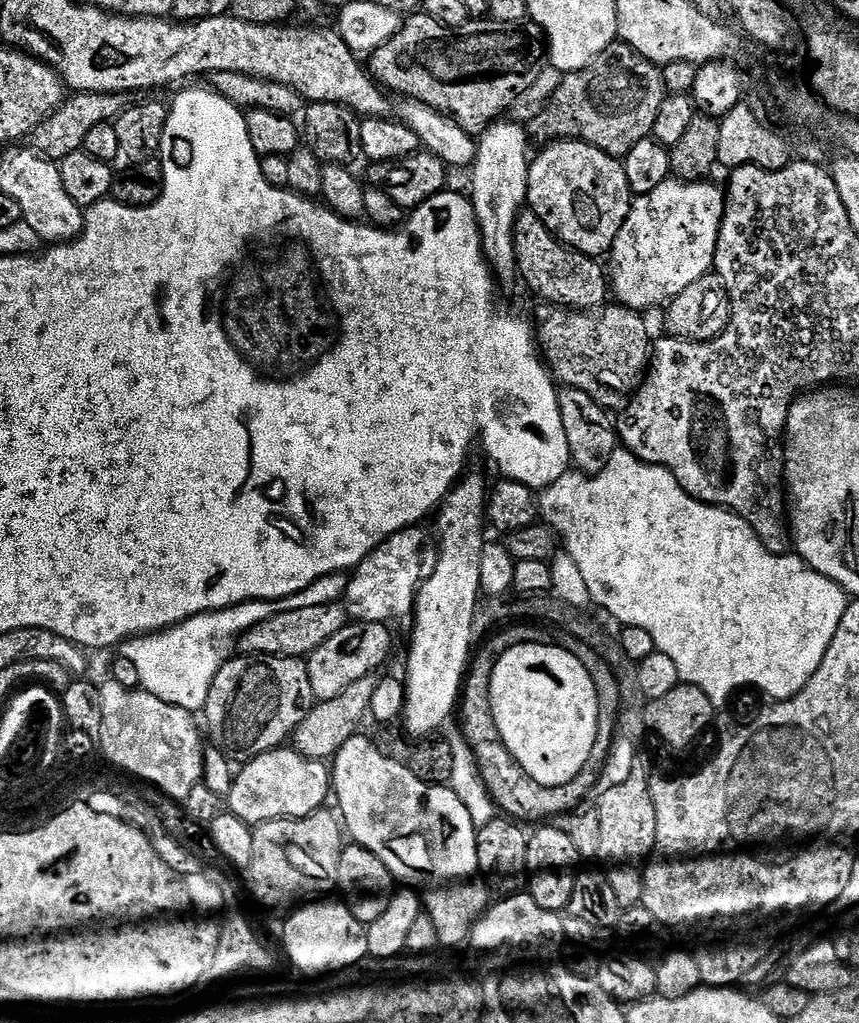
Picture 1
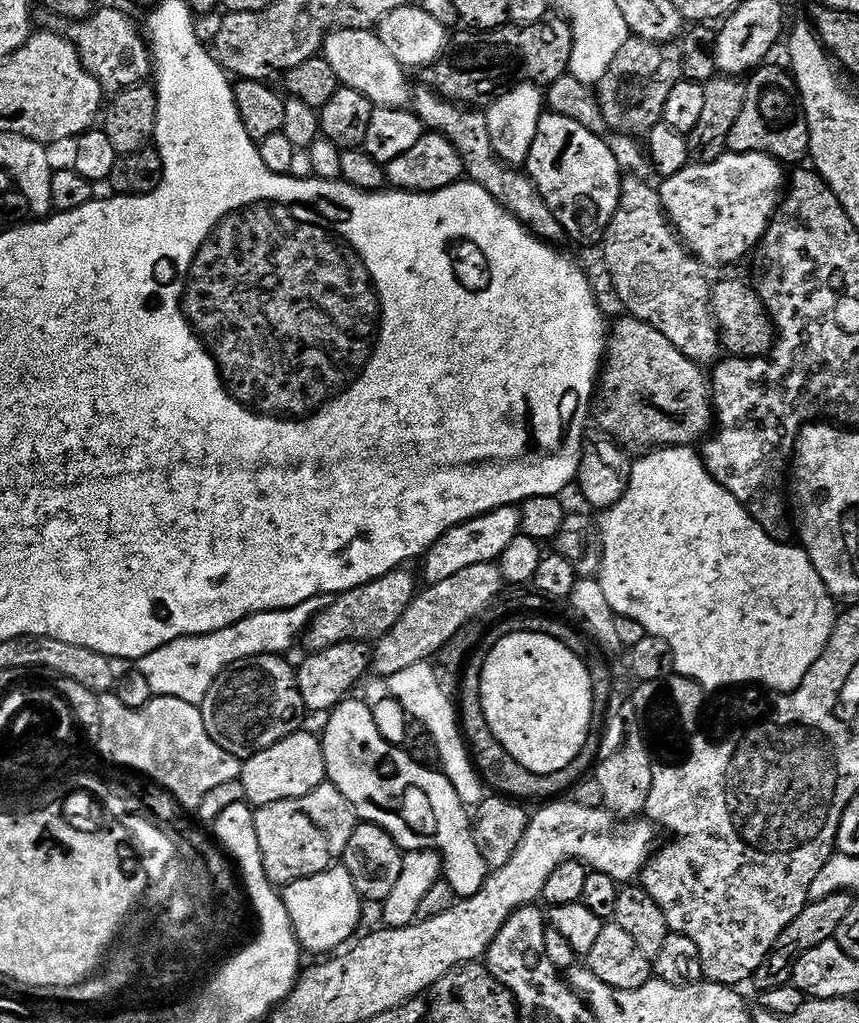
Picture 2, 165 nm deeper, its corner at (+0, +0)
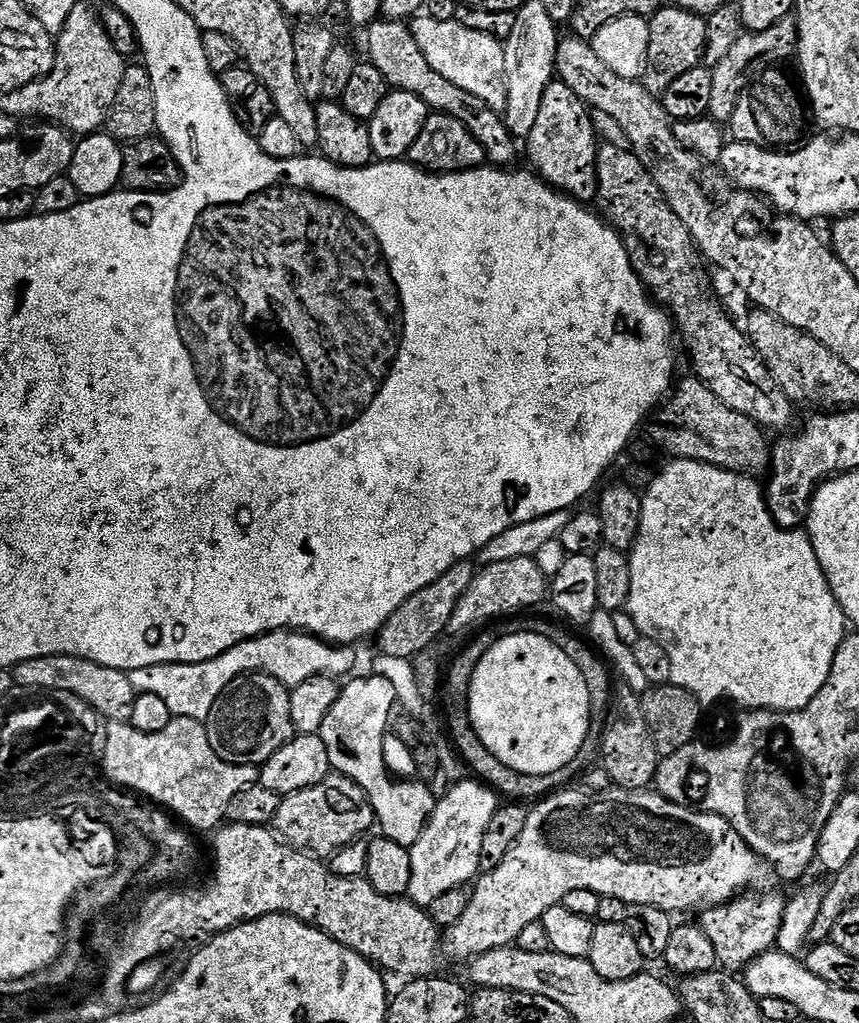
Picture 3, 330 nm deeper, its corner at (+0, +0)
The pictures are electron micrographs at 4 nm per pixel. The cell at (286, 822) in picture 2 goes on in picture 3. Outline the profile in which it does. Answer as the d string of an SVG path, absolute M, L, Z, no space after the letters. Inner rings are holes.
M330 774L322 782L306 790L283 797L274 821L277 833L293 848L299 848L320 858L328 858L340 849L359 841L374 828L376 815L362 790L350 778Z

